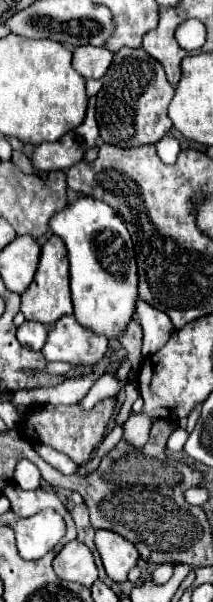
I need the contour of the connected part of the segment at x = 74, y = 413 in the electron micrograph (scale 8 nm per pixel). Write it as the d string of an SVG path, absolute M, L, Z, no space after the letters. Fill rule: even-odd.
M104 399L90 411L84 411L78 405L58 405L58 407L40 405L36 415L38 415L36 421L32 421L32 425L22 425L22 431L30 439L36 439L38 443L44 443L44 445L68 455L76 465L82 465L90 459L92 451L104 439L108 421L114 415L114 399Z

